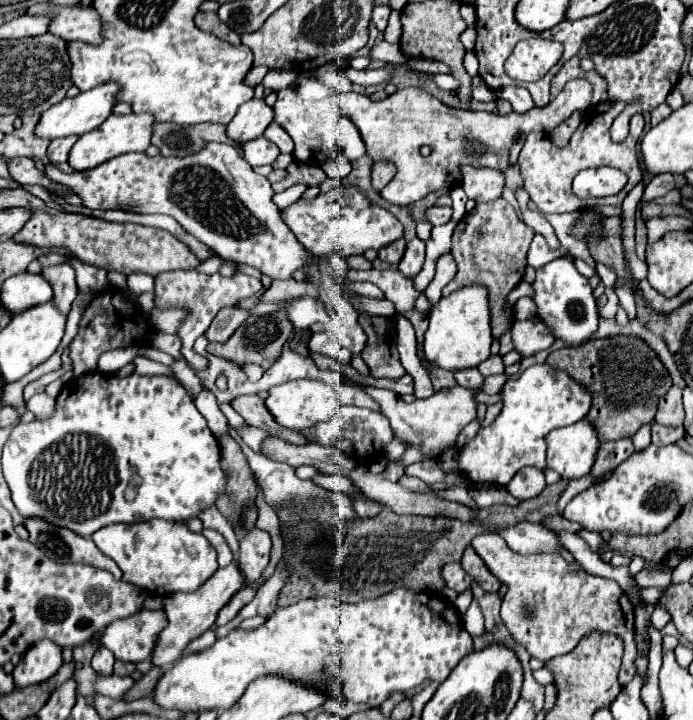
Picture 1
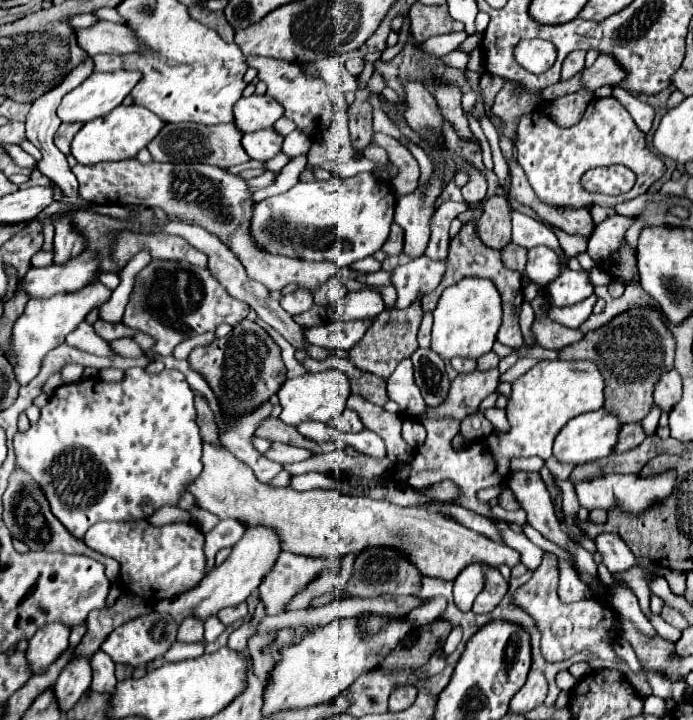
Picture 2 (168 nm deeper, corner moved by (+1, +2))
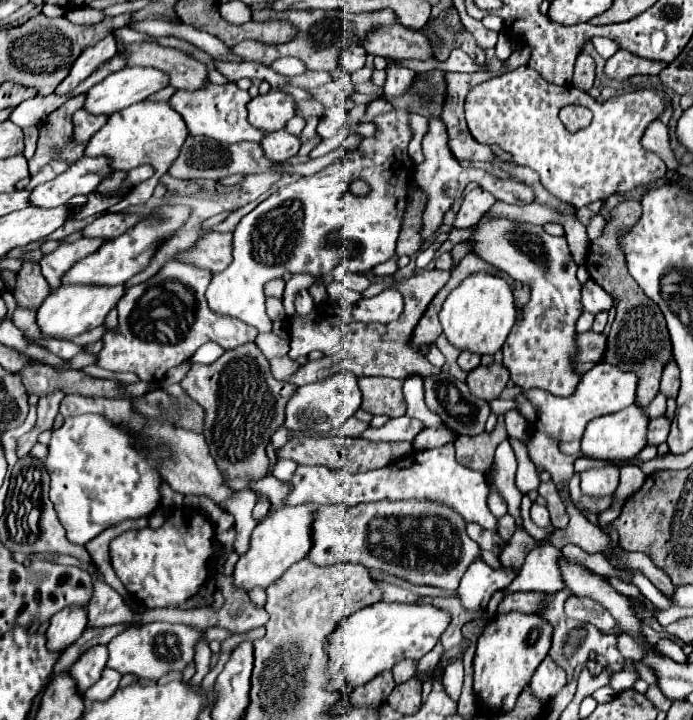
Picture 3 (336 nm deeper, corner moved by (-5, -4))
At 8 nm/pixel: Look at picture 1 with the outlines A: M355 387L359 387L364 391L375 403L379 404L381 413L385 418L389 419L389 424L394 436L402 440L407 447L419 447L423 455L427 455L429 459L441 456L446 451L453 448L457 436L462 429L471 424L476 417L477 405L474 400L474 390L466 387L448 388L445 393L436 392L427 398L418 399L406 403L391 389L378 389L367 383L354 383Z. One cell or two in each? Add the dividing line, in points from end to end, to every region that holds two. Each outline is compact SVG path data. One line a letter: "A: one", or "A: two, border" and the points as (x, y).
A: one

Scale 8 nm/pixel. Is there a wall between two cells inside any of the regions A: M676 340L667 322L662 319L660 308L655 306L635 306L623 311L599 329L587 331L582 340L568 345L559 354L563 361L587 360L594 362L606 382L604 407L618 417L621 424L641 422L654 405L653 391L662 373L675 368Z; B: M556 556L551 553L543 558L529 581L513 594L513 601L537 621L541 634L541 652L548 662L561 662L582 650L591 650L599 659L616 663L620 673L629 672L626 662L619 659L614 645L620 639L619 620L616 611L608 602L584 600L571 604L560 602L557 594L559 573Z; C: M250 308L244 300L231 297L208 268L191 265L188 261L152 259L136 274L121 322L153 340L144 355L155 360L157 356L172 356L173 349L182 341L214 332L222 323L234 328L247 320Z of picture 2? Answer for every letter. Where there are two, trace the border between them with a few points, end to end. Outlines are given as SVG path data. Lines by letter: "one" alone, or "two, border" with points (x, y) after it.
A: one
B: one
C: one

